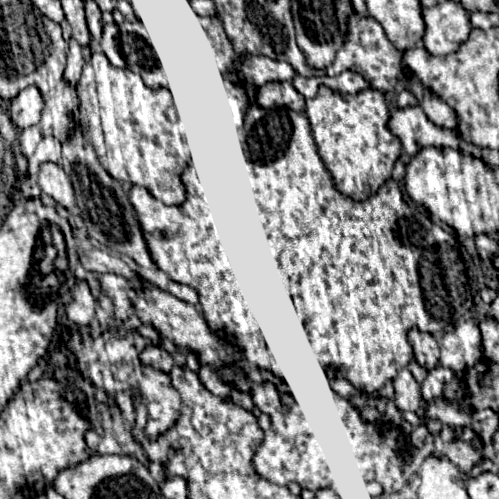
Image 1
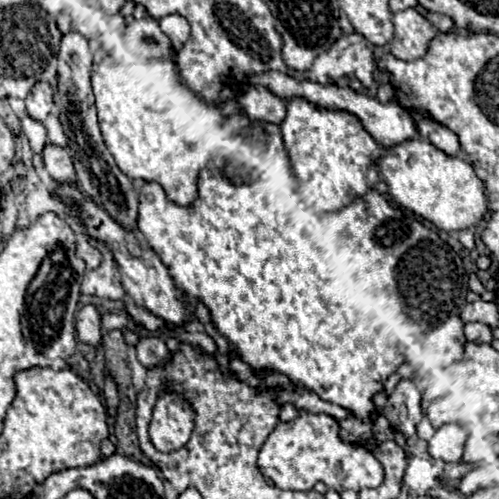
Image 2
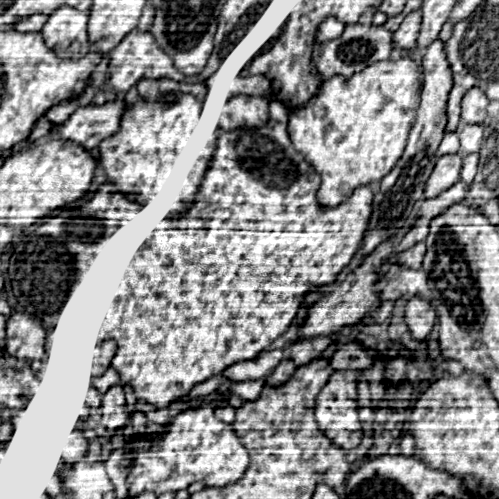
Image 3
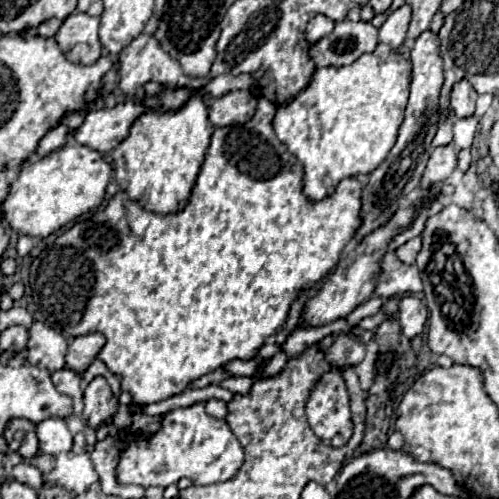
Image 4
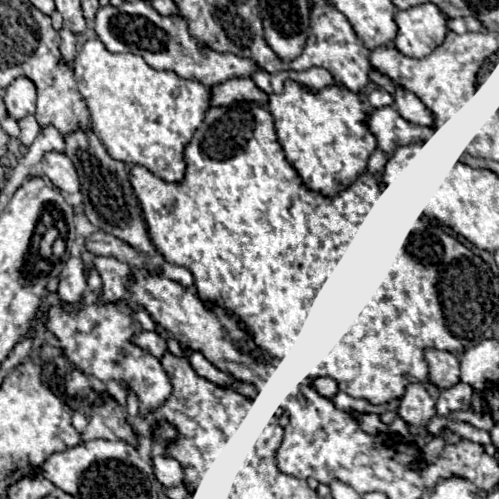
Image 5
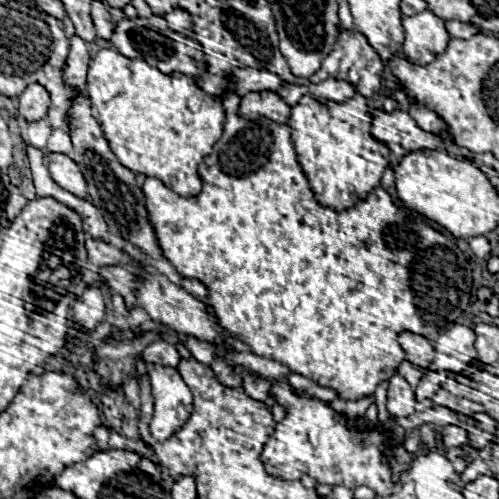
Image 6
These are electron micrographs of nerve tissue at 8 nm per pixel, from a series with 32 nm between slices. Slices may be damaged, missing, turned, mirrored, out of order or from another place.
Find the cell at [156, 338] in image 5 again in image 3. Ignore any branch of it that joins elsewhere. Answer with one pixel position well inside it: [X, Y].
[352, 357]

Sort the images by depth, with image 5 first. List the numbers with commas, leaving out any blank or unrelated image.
5, 1, 6, 3, 4, 2

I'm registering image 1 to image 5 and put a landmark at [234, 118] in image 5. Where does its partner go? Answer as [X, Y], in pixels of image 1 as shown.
[273, 120]

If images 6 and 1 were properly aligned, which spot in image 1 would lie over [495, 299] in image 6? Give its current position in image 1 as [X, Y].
[498, 297]

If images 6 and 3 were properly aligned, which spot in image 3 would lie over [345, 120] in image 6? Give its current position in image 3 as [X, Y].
[146, 116]

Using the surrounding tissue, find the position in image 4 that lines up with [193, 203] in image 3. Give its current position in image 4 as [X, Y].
[186, 199]

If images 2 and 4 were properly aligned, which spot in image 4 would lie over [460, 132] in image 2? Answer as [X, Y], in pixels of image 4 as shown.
[34, 137]

